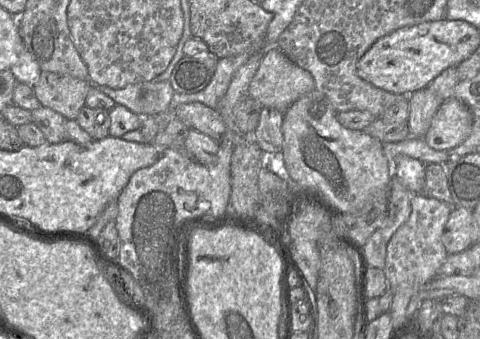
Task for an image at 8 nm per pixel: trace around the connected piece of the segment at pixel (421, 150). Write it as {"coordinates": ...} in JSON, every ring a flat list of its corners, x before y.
{"coordinates":[[410,136,400,142,383,143,382,148,391,174,396,174,395,160,398,156,409,156,419,160,425,166,430,164,442,165,450,161,447,151,434,150,423,139,415,139]]}

